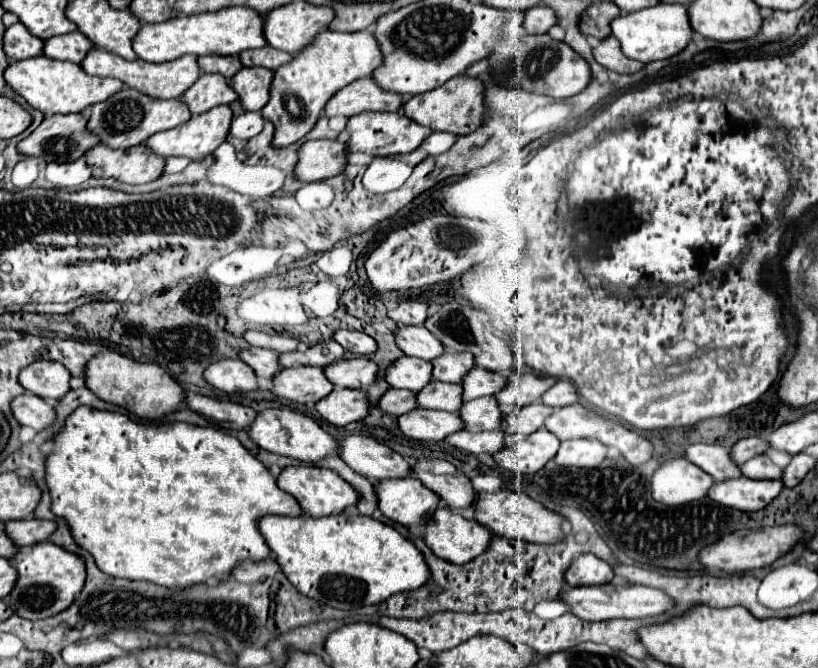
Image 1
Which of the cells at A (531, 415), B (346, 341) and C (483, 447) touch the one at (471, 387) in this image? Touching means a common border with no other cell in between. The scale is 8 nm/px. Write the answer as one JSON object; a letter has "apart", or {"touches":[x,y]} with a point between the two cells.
{"A":"apart","B":"apart","C":"apart"}

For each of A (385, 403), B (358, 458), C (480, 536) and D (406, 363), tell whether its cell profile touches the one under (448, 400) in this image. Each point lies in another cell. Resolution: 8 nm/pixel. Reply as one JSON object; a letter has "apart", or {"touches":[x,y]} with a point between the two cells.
{"A":{"touches":[416,400]},"B":"apart","C":"apart","D":{"touches":[424,386]}}

